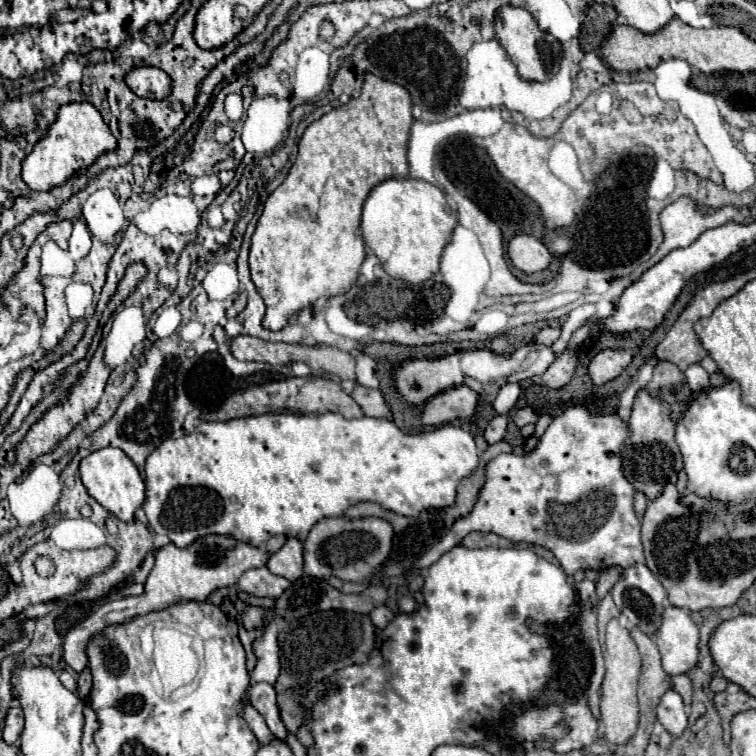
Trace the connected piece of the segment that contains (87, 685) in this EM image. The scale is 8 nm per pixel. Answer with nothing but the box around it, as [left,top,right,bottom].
[78,668,92,698]

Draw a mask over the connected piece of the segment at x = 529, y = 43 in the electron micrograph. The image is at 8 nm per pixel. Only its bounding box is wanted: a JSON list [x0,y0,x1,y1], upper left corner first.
[496,6,560,82]

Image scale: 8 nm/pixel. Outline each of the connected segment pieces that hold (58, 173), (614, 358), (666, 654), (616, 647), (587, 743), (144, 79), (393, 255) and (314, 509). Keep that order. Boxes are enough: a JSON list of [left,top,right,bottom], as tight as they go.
[[22,102,116,190],[588,350,632,386],[656,606,698,674],[600,618,640,746],[550,704,602,752],[126,66,172,100],[362,178,456,286],[144,412,480,548]]

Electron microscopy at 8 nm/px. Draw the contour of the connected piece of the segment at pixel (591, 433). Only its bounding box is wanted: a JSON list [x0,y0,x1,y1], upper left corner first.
[410,406,645,574]

